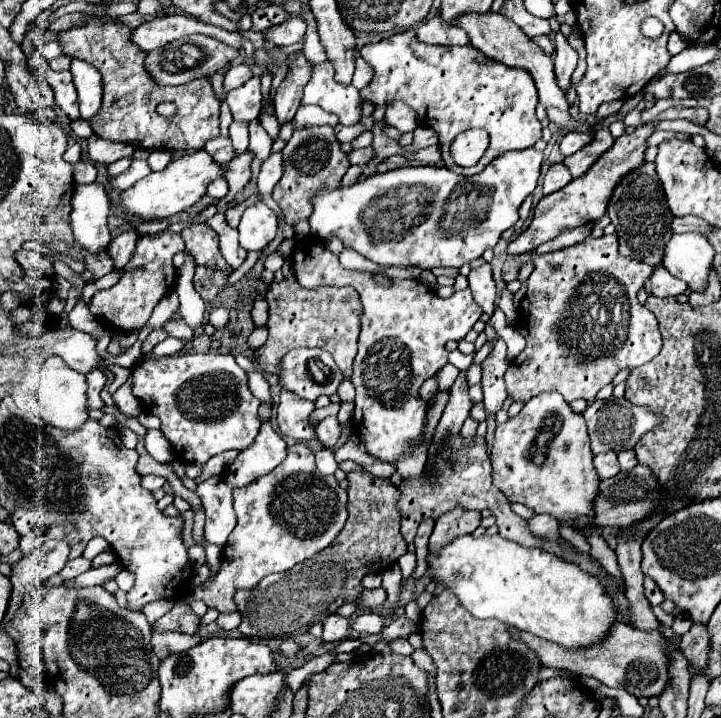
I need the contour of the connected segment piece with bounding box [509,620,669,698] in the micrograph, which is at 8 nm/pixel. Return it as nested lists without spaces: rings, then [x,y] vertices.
[[[621,620],[613,624],[605,642],[593,648],[583,648],[573,652],[561,648],[555,642],[541,640],[539,636],[533,636],[529,632],[521,632],[517,628],[509,628],[509,630],[517,640],[527,642],[529,648],[533,648],[539,654],[545,666],[569,670],[575,672],[577,676],[595,678],[597,682],[609,688],[623,688],[637,698],[659,696],[661,688],[665,688],[665,680],[669,680],[669,664],[665,664],[665,652],[661,652],[661,636],[657,636],[657,632],[641,632],[639,628],[633,628],[631,624],[625,624]]]

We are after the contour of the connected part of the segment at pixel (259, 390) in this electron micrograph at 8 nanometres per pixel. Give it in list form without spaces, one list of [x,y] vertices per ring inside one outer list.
[[[249,372],[249,388],[253,396],[257,396],[261,402],[271,404],[271,392],[269,392],[269,382],[263,378],[261,372]]]

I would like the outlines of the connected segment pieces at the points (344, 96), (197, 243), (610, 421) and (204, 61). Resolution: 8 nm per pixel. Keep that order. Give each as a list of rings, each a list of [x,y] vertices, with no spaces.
[[[331,60],[313,66],[313,74],[303,88],[301,104],[315,104],[325,112],[337,114],[343,126],[357,124],[361,116],[359,90],[353,84],[337,84]]]
[[[207,222],[203,224],[191,224],[181,232],[185,240],[185,250],[191,252],[195,264],[203,264],[209,268],[219,268],[231,272],[231,268],[225,264],[221,252],[219,252],[219,240],[217,234],[209,228]]]
[[[609,398],[609,400],[595,400],[585,412],[583,412],[587,434],[591,440],[591,452],[593,456],[601,452],[621,452],[633,448],[645,432],[651,432],[655,426],[663,424],[663,416],[659,412],[653,412],[645,406],[637,406],[629,402],[627,398]]]
[[[193,34],[181,40],[175,40],[171,44],[165,44],[153,52],[147,52],[145,58],[145,70],[149,72],[151,80],[157,86],[179,86],[187,84],[195,78],[207,78],[213,72],[221,70],[227,62],[231,62],[237,56],[237,50],[203,34]]]

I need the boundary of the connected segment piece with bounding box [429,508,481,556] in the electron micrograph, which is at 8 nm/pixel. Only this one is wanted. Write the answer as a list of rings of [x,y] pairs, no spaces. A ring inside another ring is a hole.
[[[455,508],[445,516],[441,516],[435,522],[433,534],[429,538],[429,556],[437,556],[437,552],[441,552],[441,548],[449,544],[453,538],[471,534],[479,526],[479,520],[481,514],[477,510],[463,510],[463,508]]]

